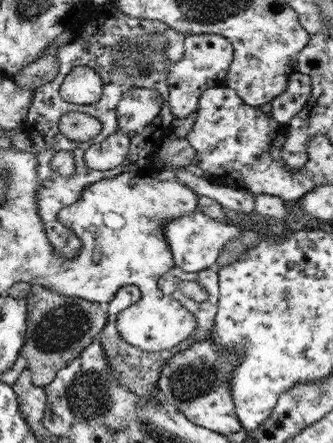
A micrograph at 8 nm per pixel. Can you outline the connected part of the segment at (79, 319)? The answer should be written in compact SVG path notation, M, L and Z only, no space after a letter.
M33 286L33 296L29 298L29 304L27 304L27 331L20 353L20 356L29 361L26 371L31 374L32 383L41 388L46 387L55 378L59 370L77 359L99 337L107 322L106 308L101 303L59 295L57 292L51 291L51 288Z

